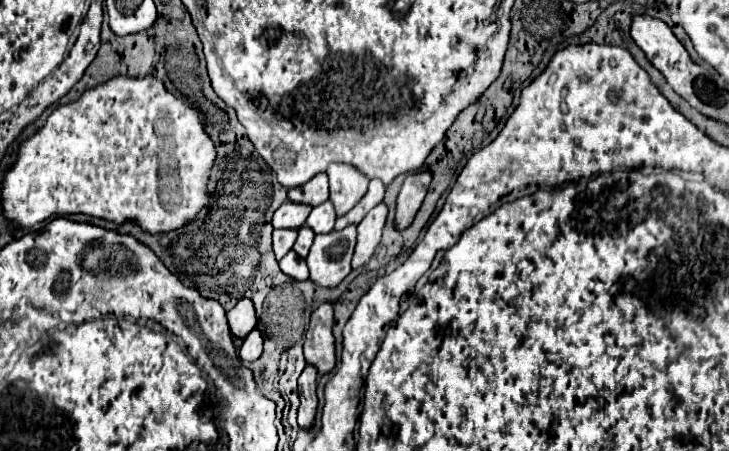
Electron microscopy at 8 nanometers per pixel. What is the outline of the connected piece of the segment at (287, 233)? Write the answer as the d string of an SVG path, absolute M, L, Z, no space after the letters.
M273 230L273 250L277 260L281 260L293 248L293 242L297 240L297 232L299 230Z

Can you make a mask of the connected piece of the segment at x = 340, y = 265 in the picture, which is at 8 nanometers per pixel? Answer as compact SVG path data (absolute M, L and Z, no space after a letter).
M357 224L329 234L317 234L307 256L311 280L319 286L337 286L351 272L351 258L357 244Z

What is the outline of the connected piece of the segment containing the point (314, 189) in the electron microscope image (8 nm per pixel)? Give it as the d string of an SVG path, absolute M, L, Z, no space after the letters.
M315 174L305 186L295 186L293 190L287 190L287 196L291 202L303 202L317 206L329 198L329 184L327 174Z

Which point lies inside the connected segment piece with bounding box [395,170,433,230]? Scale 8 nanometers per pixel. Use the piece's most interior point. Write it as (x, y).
(415, 187)

